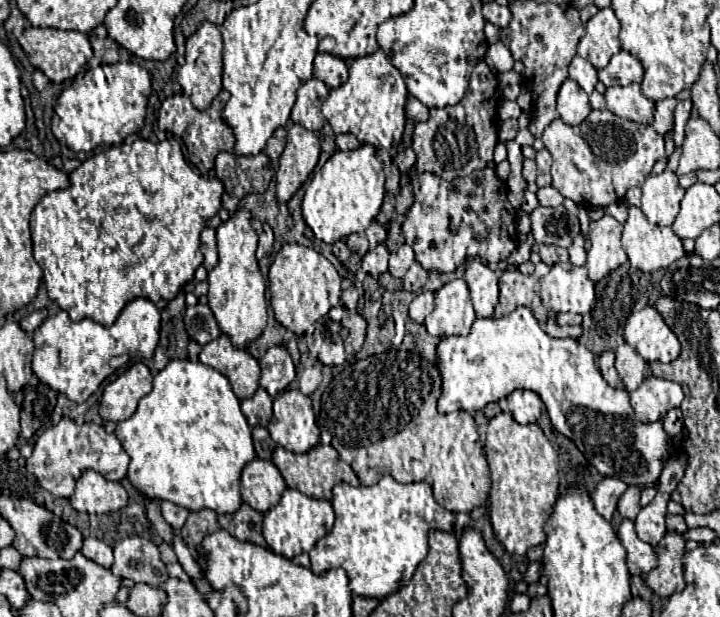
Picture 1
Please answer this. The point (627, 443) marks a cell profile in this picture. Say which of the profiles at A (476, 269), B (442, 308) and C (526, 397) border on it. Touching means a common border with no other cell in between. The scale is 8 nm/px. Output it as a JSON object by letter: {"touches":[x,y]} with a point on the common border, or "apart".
{"A":{"touches":[484,317]},"B":{"touches":[460,334]},"C":{"touches":[532,391]}}

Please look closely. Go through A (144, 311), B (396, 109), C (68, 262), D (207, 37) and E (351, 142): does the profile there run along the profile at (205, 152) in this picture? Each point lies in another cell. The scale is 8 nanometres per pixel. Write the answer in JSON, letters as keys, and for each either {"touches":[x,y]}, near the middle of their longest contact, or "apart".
{"A":"apart","B":"apart","C":{"touches":[185,156]},"D":{"touches":[194,105]},"E":"apart"}

